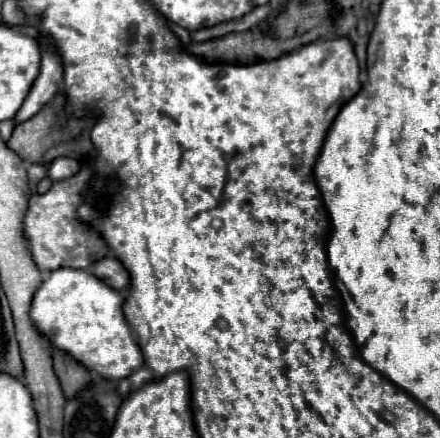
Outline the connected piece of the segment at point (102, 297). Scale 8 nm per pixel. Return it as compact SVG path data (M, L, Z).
M58 268L50 272L44 284L38 288L30 316L36 328L58 348L66 348L86 368L94 368L108 380L122 380L134 370L144 366L144 356L138 342L132 338L132 330L122 312L124 296L104 284L98 276L76 270Z

